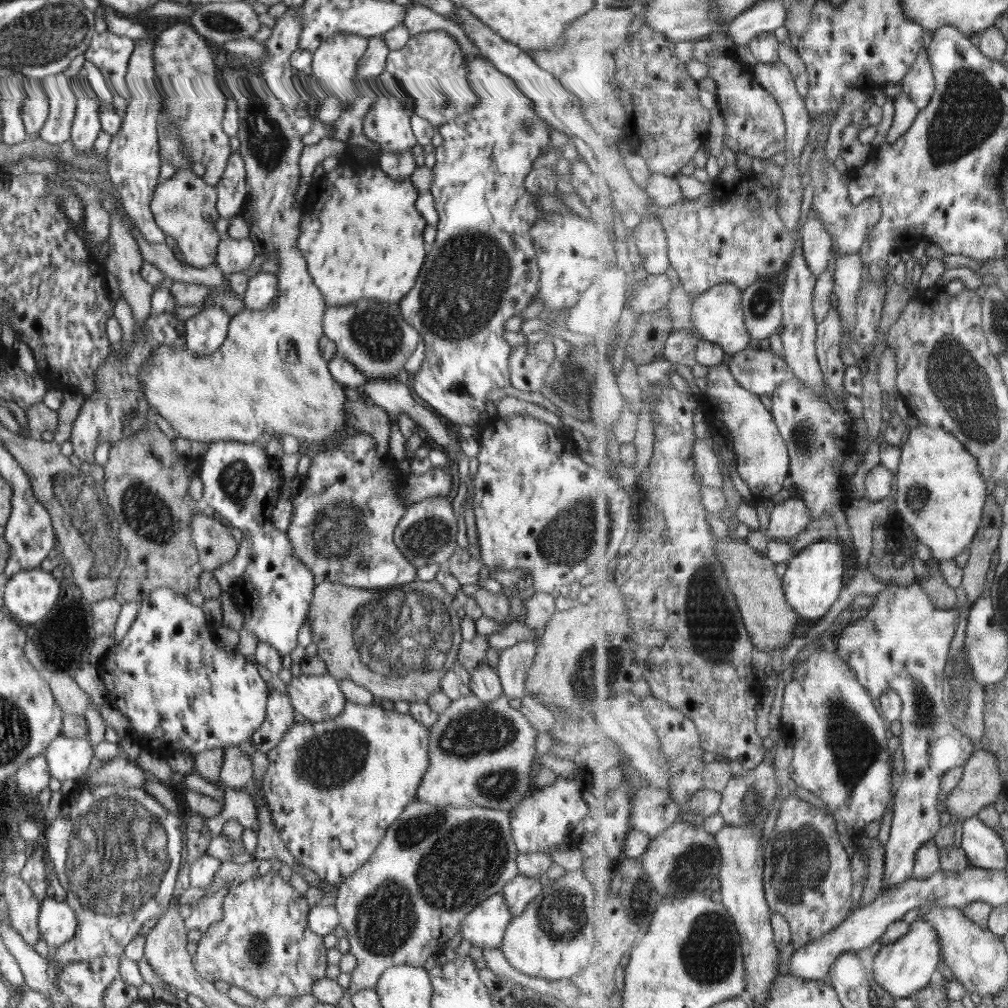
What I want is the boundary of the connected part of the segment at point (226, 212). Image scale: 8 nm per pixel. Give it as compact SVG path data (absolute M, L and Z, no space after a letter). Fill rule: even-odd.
M233 154L227 162L225 171L216 184L217 205L219 215L230 219L240 214L241 208L248 194L247 172L244 159Z

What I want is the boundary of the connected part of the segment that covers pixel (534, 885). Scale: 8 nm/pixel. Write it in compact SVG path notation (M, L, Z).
M522 874L516 875L501 890L507 908L513 916L520 916L526 907L542 892L543 886L539 879Z

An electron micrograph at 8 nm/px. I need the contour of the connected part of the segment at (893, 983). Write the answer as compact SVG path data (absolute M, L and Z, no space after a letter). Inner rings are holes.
M921 917L913 923L912 931L908 932L898 943L886 945L875 956L873 978L882 987L890 991L896 998L910 998L922 989L930 987L934 974L940 970L944 958L942 936L938 934L938 927L926 917Z

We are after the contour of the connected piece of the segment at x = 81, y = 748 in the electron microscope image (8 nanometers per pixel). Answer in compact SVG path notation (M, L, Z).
M62 735L57 737L44 752L51 776L60 782L82 777L88 770L93 753L93 746L88 739Z

